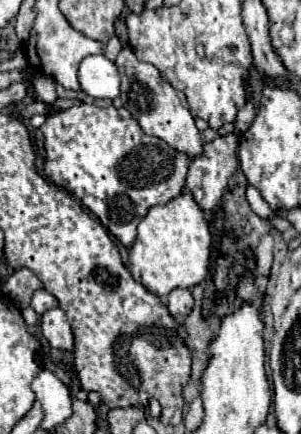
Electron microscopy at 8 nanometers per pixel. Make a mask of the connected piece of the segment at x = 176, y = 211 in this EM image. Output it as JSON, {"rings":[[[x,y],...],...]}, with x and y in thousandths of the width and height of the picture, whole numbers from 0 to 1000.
{"rings":[[[615,440],[548,472],[502,477],[455,532],[462,541],[429,574],[422,620],[449,647],[475,652],[522,684],[561,680],[561,671],[581,661],[628,666],[688,638],[701,541],[681,491],[635,445]]]}

